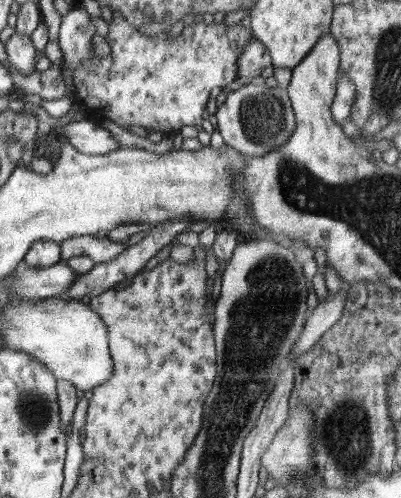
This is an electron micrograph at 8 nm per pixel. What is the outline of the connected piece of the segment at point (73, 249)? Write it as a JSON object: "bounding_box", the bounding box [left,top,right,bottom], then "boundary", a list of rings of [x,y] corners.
{"bounding_box":[59,235,127,265],"boundary":[[[79,235],[79,237],[65,239],[63,243],[59,243],[59,247],[61,247],[61,261],[67,261],[67,259],[79,257],[79,255],[87,255],[95,265],[111,261],[127,249],[125,243],[113,243],[107,237],[97,239],[95,235]]]}

